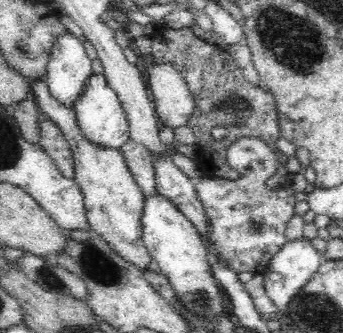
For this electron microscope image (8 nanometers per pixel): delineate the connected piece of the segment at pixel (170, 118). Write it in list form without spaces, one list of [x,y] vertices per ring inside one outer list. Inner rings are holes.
[[[152,62],[145,76],[160,125],[171,130],[187,126],[196,104],[181,73],[171,64]]]

